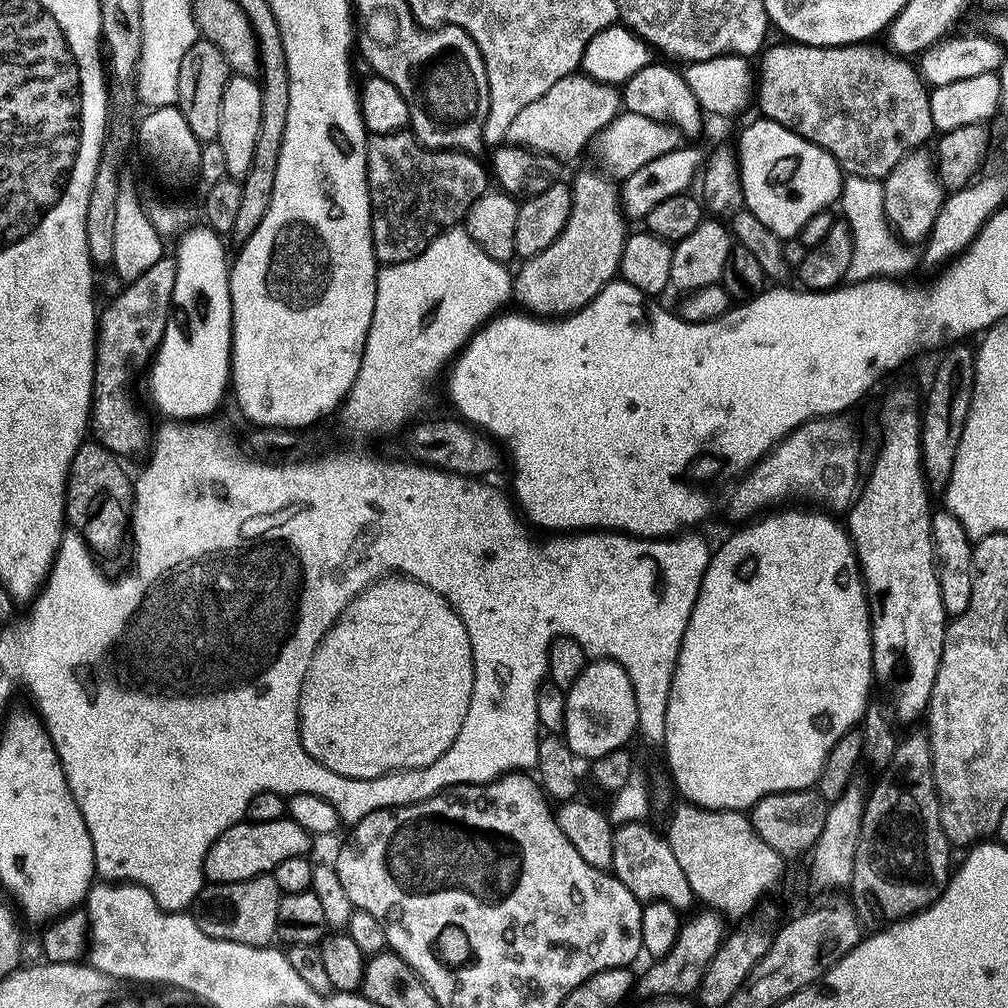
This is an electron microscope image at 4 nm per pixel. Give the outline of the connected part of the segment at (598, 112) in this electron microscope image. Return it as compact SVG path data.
M575 74L562 78L554 90L542 94L538 102L526 106L526 110L518 114L514 126L510 126L507 143L514 148L526 148L529 152L553 156L561 162L576 160L620 115L622 92L619 87L591 80L583 74Z

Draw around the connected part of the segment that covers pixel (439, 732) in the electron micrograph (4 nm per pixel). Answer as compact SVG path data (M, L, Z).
M399 574L389 575L372 585L364 600L359 600L349 612L344 624L336 626L327 643L321 643L310 662L310 670L304 679L300 695L300 744L326 770L334 770L334 774L342 774L342 778L351 780L373 780L379 776L388 776L392 772L409 772L430 766L454 746L458 734L462 734L462 726L466 726L466 714L470 714L470 702L474 698L474 654L470 646L470 634L462 622L460 615L453 610L446 598L442 598L430 586L418 580L409 580Z

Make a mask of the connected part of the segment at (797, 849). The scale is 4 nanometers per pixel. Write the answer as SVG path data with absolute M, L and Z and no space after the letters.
M805 790L803 792L783 792L780 796L767 796L756 803L756 807L751 809L750 819L752 825L756 827L756 833L785 861L792 862L799 856L807 857L815 849L818 841L822 838L822 832L826 830L826 820L828 818L829 804L821 798L819 791Z

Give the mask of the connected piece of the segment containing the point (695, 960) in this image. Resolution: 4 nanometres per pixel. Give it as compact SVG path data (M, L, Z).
M711 910L700 911L704 912L687 917L686 923L678 934L678 942L674 942L674 950L670 950L670 954L659 962L653 963L656 965L645 976L639 977L638 992L644 995L645 1001L692 998L699 993L702 982L706 978L706 970L710 970L710 962L718 958L718 950L723 948L726 939L725 917Z

